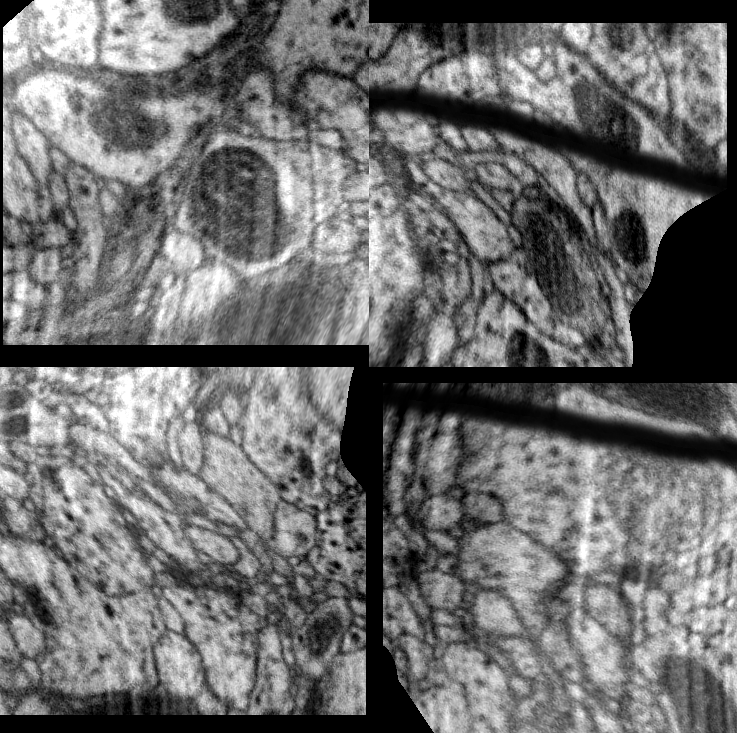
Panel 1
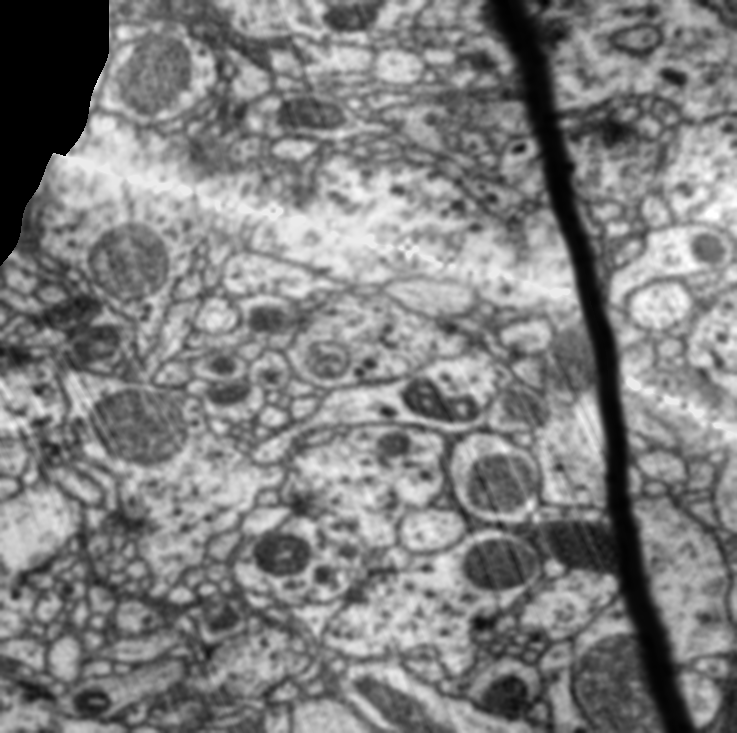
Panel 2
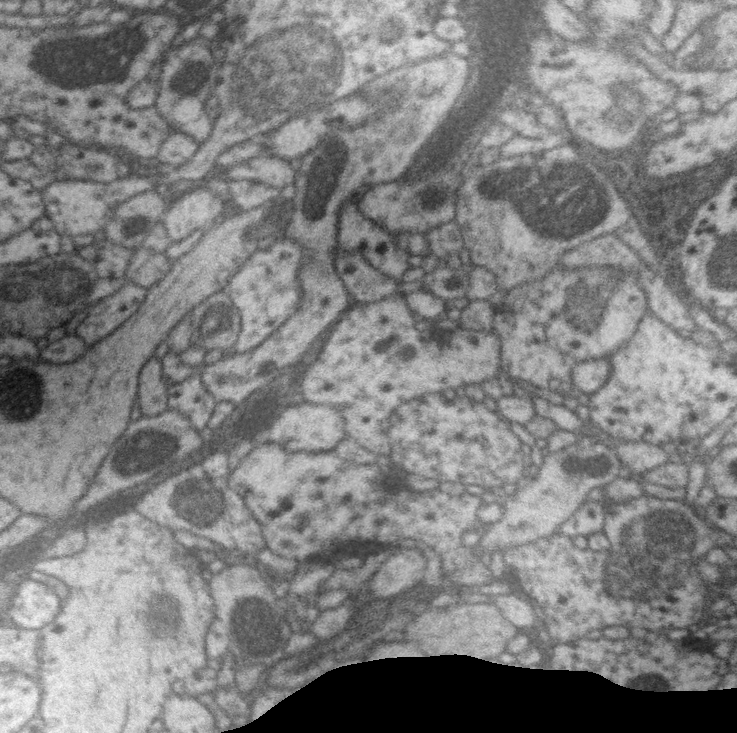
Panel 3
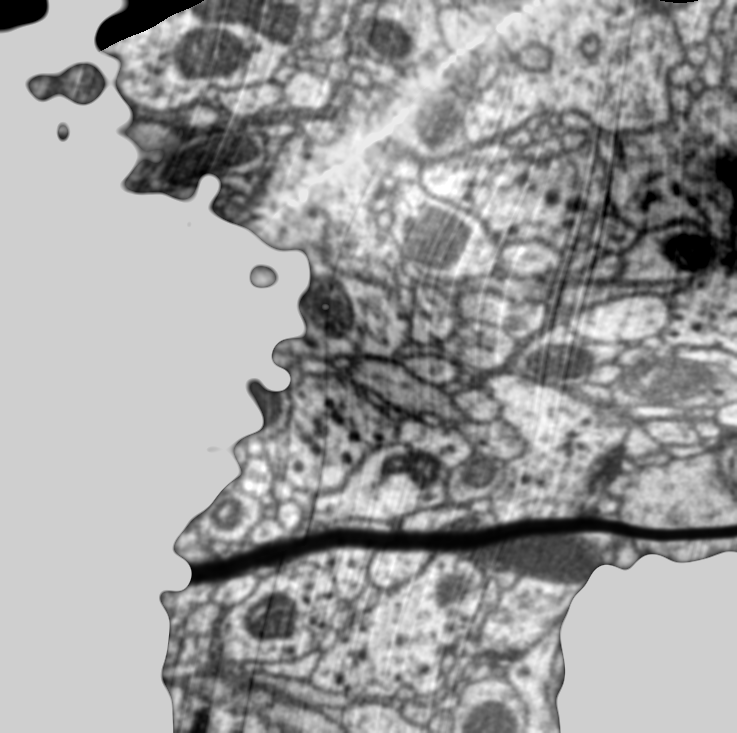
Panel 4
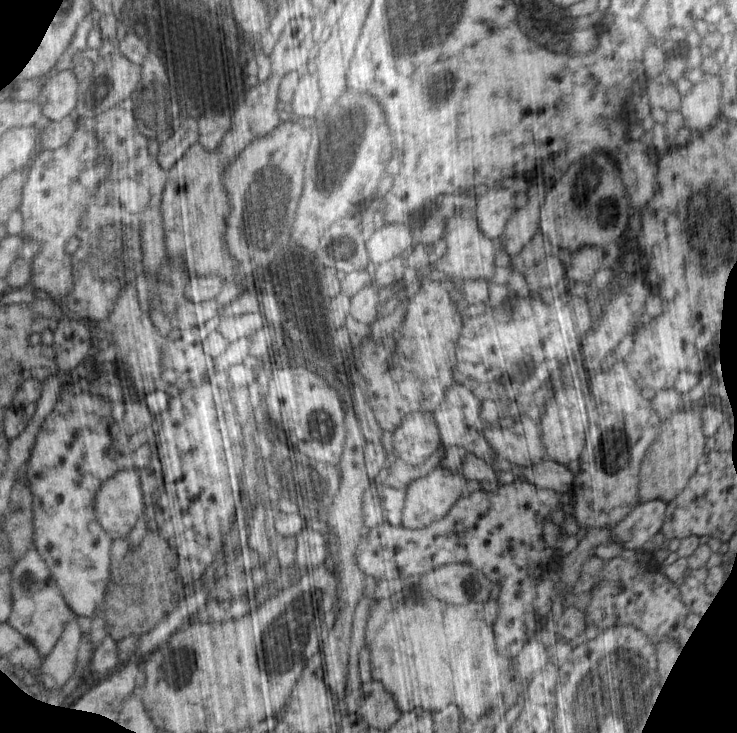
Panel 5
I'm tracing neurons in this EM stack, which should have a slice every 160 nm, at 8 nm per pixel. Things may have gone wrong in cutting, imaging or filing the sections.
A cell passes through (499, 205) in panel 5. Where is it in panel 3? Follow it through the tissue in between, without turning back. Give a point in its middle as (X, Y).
(589, 378)

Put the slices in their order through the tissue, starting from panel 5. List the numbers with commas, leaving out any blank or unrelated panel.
5, 1, 3, 4, 2

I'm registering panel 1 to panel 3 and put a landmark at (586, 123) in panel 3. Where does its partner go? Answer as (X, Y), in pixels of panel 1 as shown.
(149, 229)

